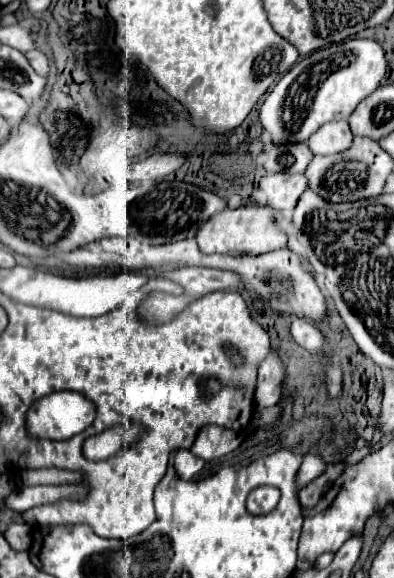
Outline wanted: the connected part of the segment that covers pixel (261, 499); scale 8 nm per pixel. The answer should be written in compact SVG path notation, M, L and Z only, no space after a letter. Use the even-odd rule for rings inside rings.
M256 487L248 495L246 509L250 513L264 515L270 513L278 505L278 501L280 501L280 491L276 487Z

